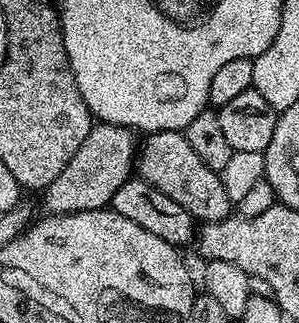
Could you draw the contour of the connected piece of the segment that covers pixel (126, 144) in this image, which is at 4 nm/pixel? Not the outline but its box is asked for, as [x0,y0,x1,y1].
[42,122,138,215]

